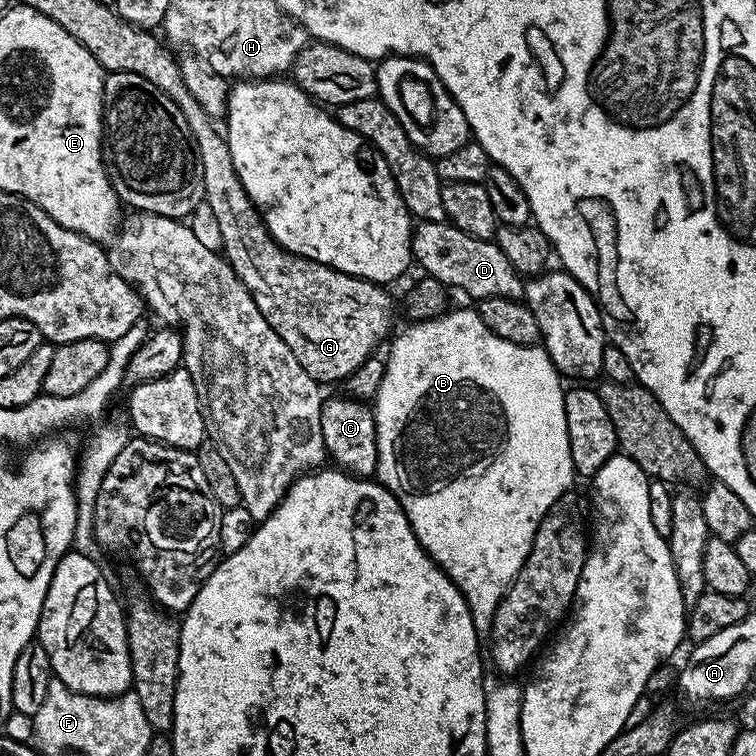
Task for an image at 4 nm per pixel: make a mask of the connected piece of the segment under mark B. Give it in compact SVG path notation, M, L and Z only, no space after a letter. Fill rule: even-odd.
M460 308L457 312L445 311L444 315L434 320L413 323L400 337L391 341L392 349L388 352L388 365L384 368L384 377L376 388L376 441L378 442L378 466L375 479L389 488L396 495L416 540L423 546L429 558L444 571L458 586L468 604L472 621L477 633L484 634L491 629L492 619L507 594L512 579L522 570L526 558L532 549L534 534L550 506L562 498L564 492L573 487L574 473L570 458L570 438L566 434L566 410L564 409L565 385L552 360L543 347L527 344L518 346L498 338L482 322L479 311Z

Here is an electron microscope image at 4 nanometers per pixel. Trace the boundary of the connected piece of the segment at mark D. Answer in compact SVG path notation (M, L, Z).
M429 220L417 223L412 230L412 258L418 265L424 267L423 275L434 279L447 286L449 289L457 288L460 292L465 292L468 296L473 296L476 302L485 300L486 298L510 298L511 300L519 300L524 295L525 277L514 270L511 265L510 258L506 258L506 254L502 254L502 250L492 240L479 240L478 238L470 238L470 234L466 234L462 230L458 230L447 222L439 224L438 222L430 222Z

